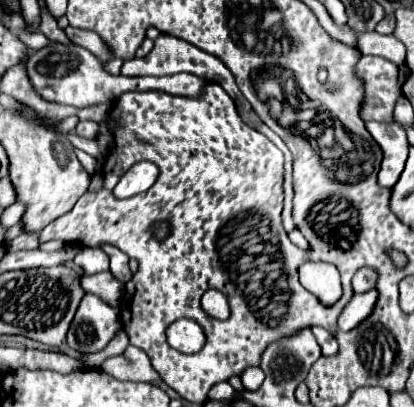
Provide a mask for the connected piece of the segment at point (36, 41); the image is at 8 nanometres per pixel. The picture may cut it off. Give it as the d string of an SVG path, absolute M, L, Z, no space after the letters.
M36 31L36 33L24 33L24 37L26 39L22 39L28 47L32 47L34 51L38 51L38 49L42 49L42 47L46 47L50 41L46 39L46 35L42 35L40 31Z

